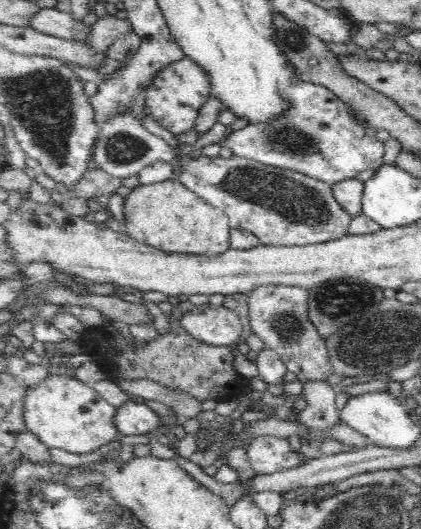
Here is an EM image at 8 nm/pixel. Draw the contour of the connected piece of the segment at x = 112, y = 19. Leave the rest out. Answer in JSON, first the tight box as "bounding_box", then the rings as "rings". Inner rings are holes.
{"bounding_box":[86,16,133,54],"rings":[[[115,16],[101,17],[92,25],[86,42],[93,51],[107,54],[108,48],[113,45],[113,41],[128,34],[131,30],[133,30],[132,25],[126,19],[118,19]]]}

